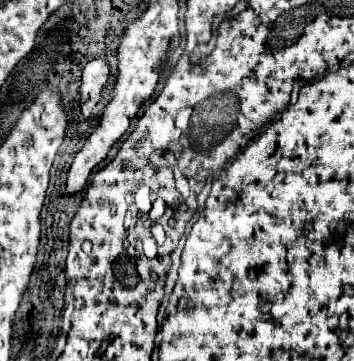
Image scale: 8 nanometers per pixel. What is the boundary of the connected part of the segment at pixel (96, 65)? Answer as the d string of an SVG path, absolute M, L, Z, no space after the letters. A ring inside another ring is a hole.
M94 59L84 67L82 73L82 85L80 85L80 111L82 117L88 119L92 115L94 105L100 101L102 95L102 87L108 81L108 65L102 59Z

